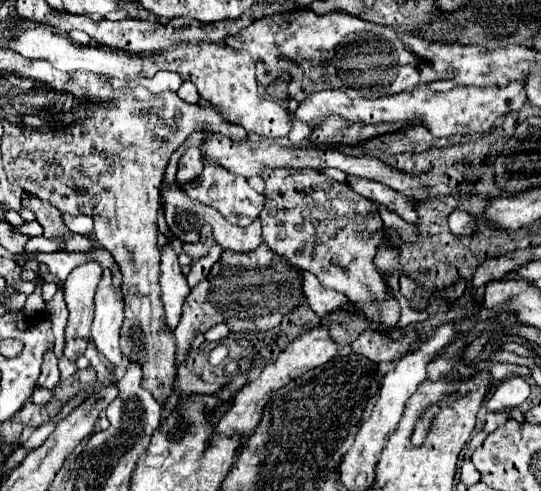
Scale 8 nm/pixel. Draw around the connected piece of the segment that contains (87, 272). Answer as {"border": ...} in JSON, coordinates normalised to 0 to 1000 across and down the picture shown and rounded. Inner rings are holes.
{"border":[[[161,532],[161,536],[139,544],[120,572],[120,613],[124,613],[124,629],[128,629],[128,654],[120,666],[120,723],[131,735],[139,735],[139,727],[157,715],[161,695],[168,690],[165,670],[168,670],[168,654],[172,654],[172,605],[176,605],[176,589],[179,589],[187,552],[190,548],[179,532]]]}

